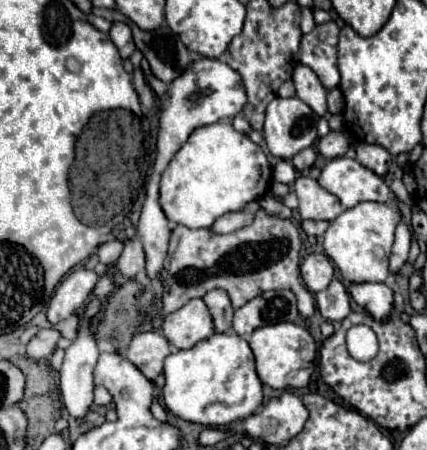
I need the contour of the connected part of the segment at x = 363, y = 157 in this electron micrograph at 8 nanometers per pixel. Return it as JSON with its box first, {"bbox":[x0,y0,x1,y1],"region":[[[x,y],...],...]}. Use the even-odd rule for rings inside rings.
{"bbox":[354,142,392,176],"region":[[[358,142],[354,148],[356,148],[356,160],[360,164],[364,164],[366,168],[374,170],[380,176],[384,176],[388,172],[392,154],[386,148],[378,146],[378,144],[368,144],[368,142]]]}

